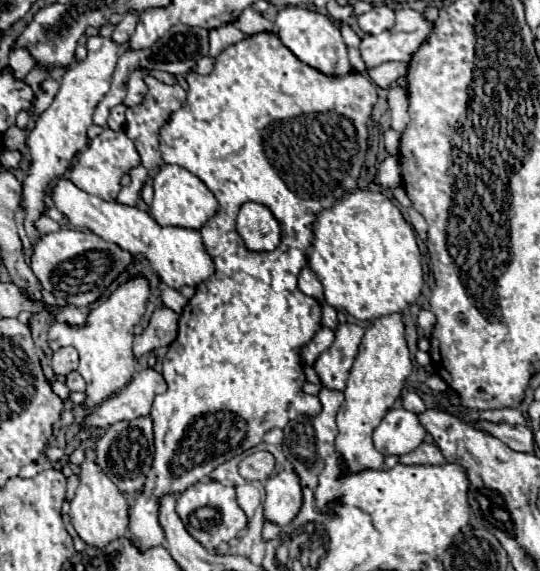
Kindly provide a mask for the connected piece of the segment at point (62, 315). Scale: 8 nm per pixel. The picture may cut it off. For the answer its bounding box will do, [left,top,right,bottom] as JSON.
[49,306,85,326]

